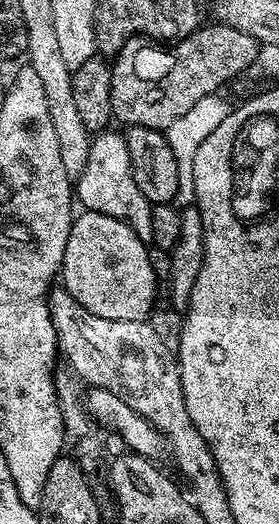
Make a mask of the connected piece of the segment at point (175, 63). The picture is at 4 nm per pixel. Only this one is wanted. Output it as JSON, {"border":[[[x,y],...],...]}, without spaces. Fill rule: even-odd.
{"border":[[[214,25],[215,27],[200,26],[189,37],[172,42],[170,45],[147,45],[139,47],[138,38],[130,39],[119,52],[111,68],[111,113],[127,127],[148,127],[154,131],[166,132],[177,117],[182,117],[201,101],[201,97],[214,95],[226,85],[230,79],[238,77],[242,71],[255,67],[255,58],[261,44],[249,33],[241,33],[232,27]]]}

